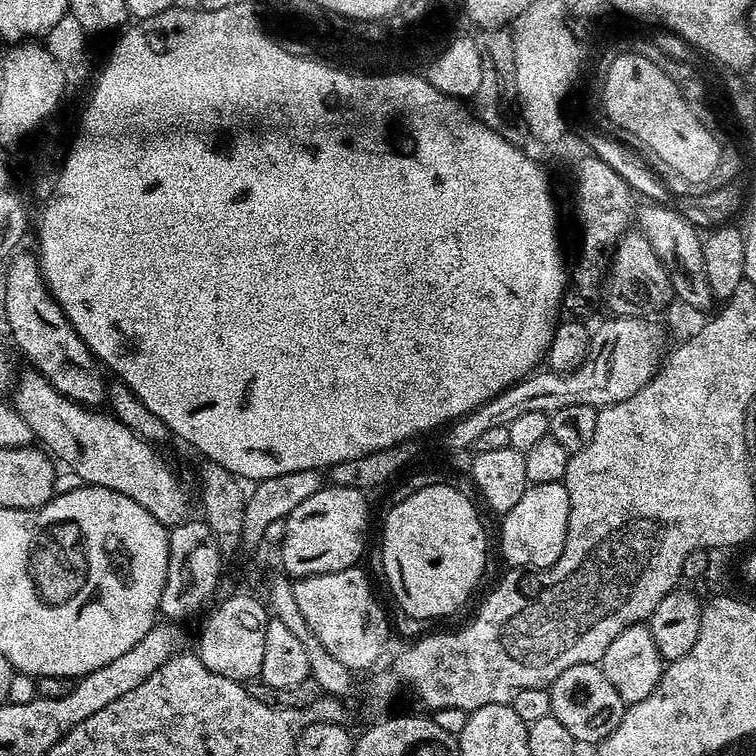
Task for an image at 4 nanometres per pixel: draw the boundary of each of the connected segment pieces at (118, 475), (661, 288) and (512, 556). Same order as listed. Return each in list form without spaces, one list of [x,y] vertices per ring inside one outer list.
[[[27,371],[21,376],[19,373],[14,384],[16,412],[26,418],[33,437],[41,440],[39,443],[80,479],[77,481],[118,490],[118,494],[134,498],[142,510],[150,510],[150,514],[165,526],[175,526],[189,515],[188,492],[183,482],[138,433],[131,432],[112,416],[103,416],[103,411],[86,408],[66,398],[39,372]]]
[[[639,230],[625,232],[611,249],[602,285],[603,300],[612,316],[656,314],[652,312],[660,312],[668,303],[673,303],[674,293],[668,272],[643,232]]]
[[[542,482],[541,484],[529,484],[528,489],[518,498],[518,502],[511,510],[503,513],[500,524],[500,552],[509,560],[511,567],[516,570],[535,570],[548,568],[562,554],[566,546],[566,526],[570,518],[570,494],[566,494],[566,486],[563,482]]]

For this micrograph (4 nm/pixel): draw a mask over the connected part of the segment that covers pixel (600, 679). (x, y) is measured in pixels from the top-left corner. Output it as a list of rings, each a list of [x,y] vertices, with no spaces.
[[[583,664],[582,666],[570,666],[570,670],[562,670],[558,678],[548,688],[550,694],[550,706],[552,716],[574,734],[577,745],[592,744],[599,745],[600,741],[607,738],[622,722],[622,714],[625,710],[625,702],[610,686],[610,678],[606,678],[603,667],[600,664]]]

